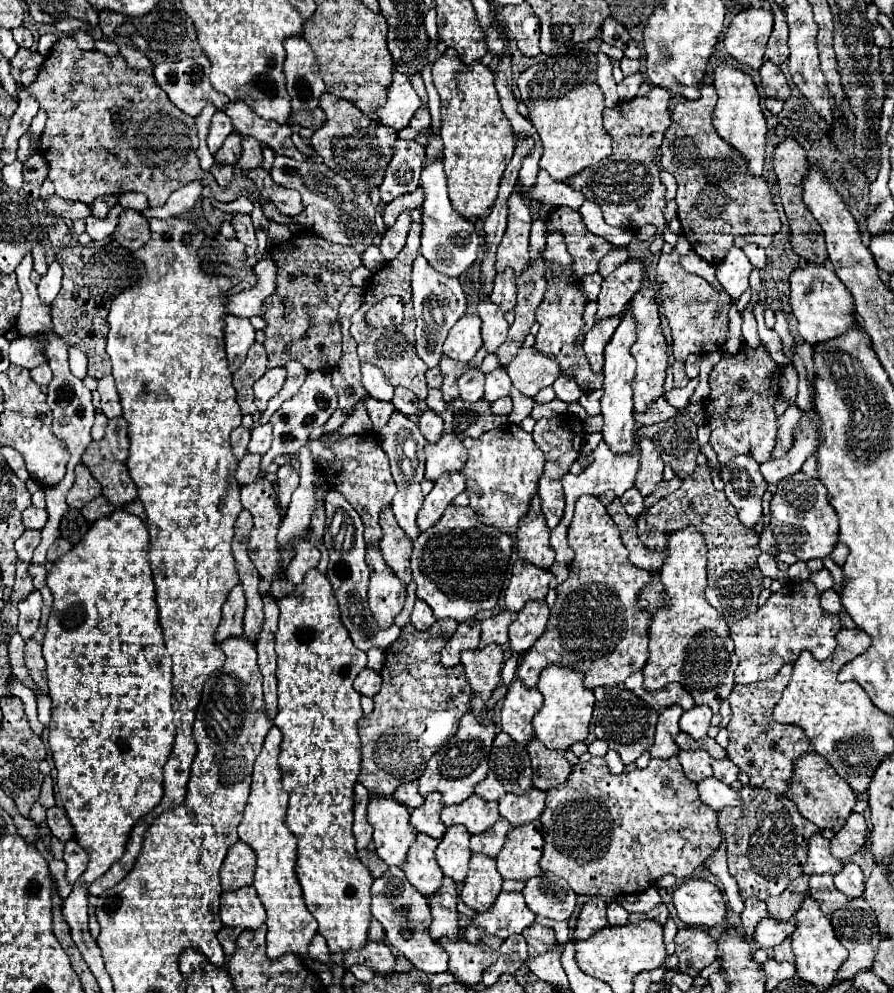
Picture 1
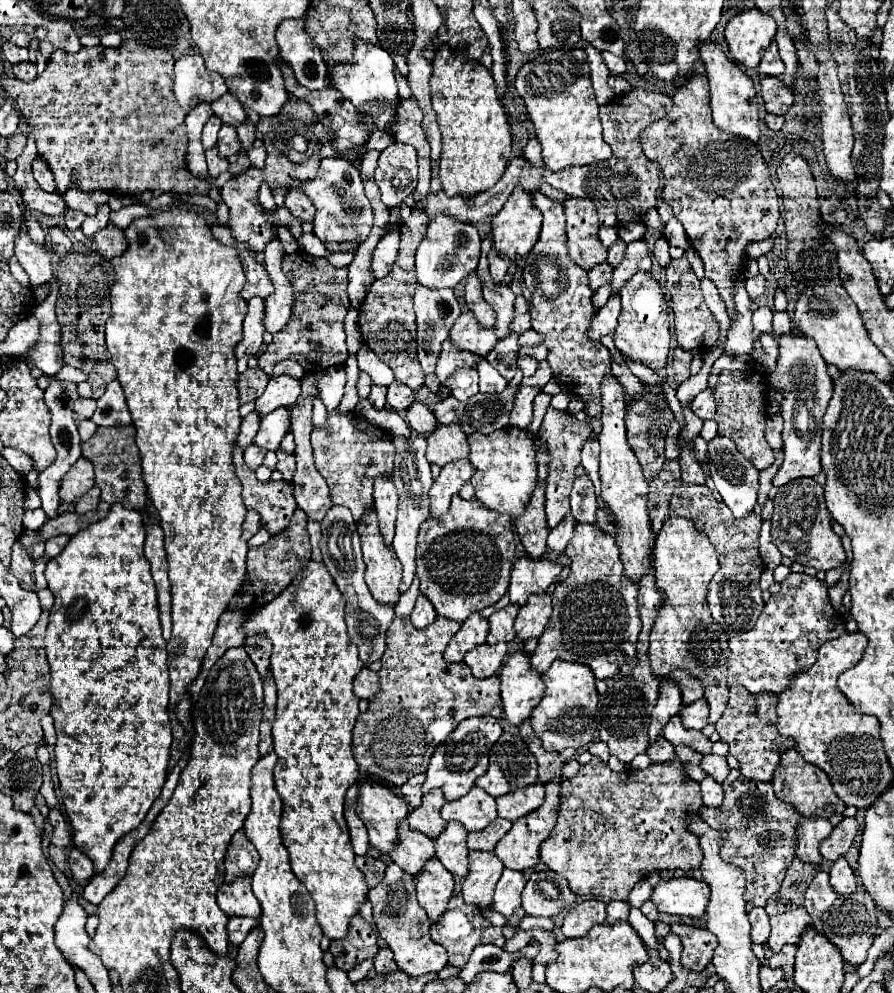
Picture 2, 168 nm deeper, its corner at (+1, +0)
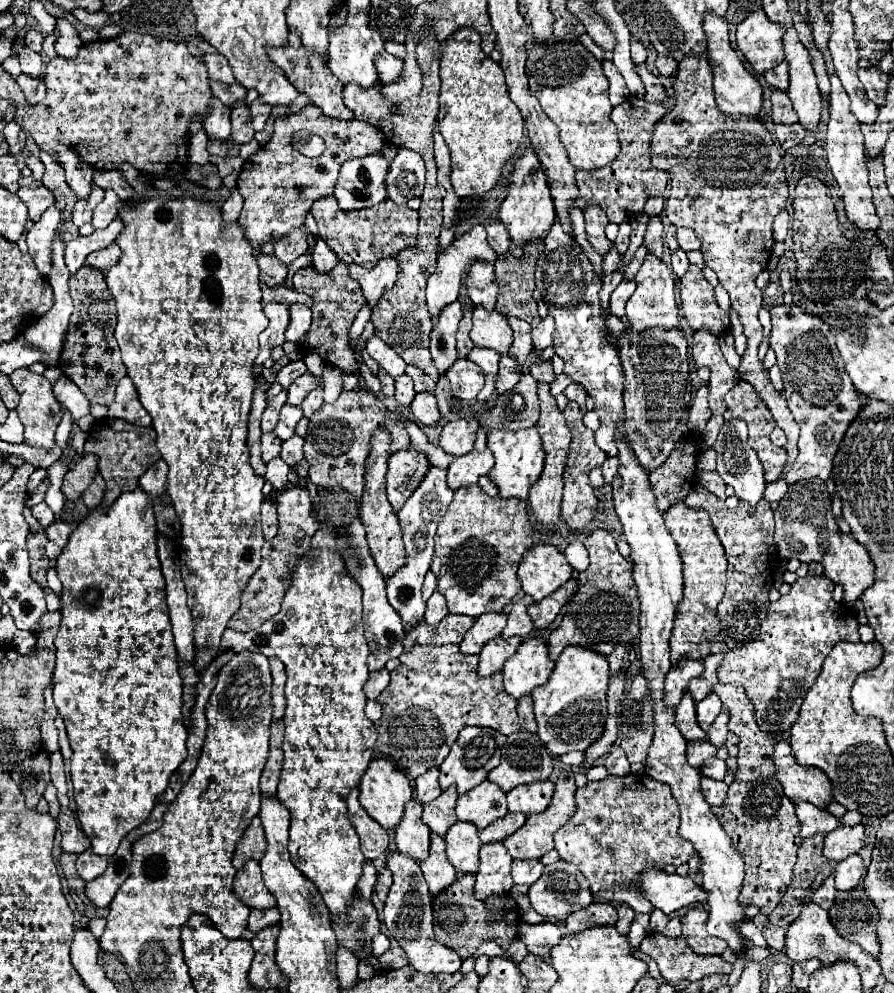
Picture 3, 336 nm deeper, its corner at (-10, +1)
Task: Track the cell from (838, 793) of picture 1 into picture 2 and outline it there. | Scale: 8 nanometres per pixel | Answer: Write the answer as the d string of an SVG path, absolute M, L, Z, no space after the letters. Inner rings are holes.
M786 749L780 753L780 763L776 765L772 785L774 785L774 793L778 795L780 801L794 805L794 809L806 817L812 815L812 817L830 819L832 815L842 813L846 809L842 805L842 801L838 801L838 795L832 791L832 785L830 785L826 773L822 773L822 769L818 769L816 765L802 761L802 755L796 749Z

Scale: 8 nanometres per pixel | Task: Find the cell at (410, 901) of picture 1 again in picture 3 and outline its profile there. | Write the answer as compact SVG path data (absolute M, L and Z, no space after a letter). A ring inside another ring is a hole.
M389 854L387 866L393 872L393 886L383 906L383 922L389 930L389 936L393 936L399 942L399 946L405 950L409 958L409 964L417 972L433 972L433 974L459 972L463 962L461 956L455 950L439 944L433 936L433 902L425 878L421 876L419 864L409 856Z

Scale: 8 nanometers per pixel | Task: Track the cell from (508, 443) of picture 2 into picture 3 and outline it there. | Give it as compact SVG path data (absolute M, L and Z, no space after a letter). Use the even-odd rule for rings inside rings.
M525 428L525 430L491 430L487 436L487 446L495 456L495 466L487 474L487 478L497 486L501 498L517 498L527 500L527 492L541 476L541 468L545 462L545 452L541 446L541 436L537 428Z

